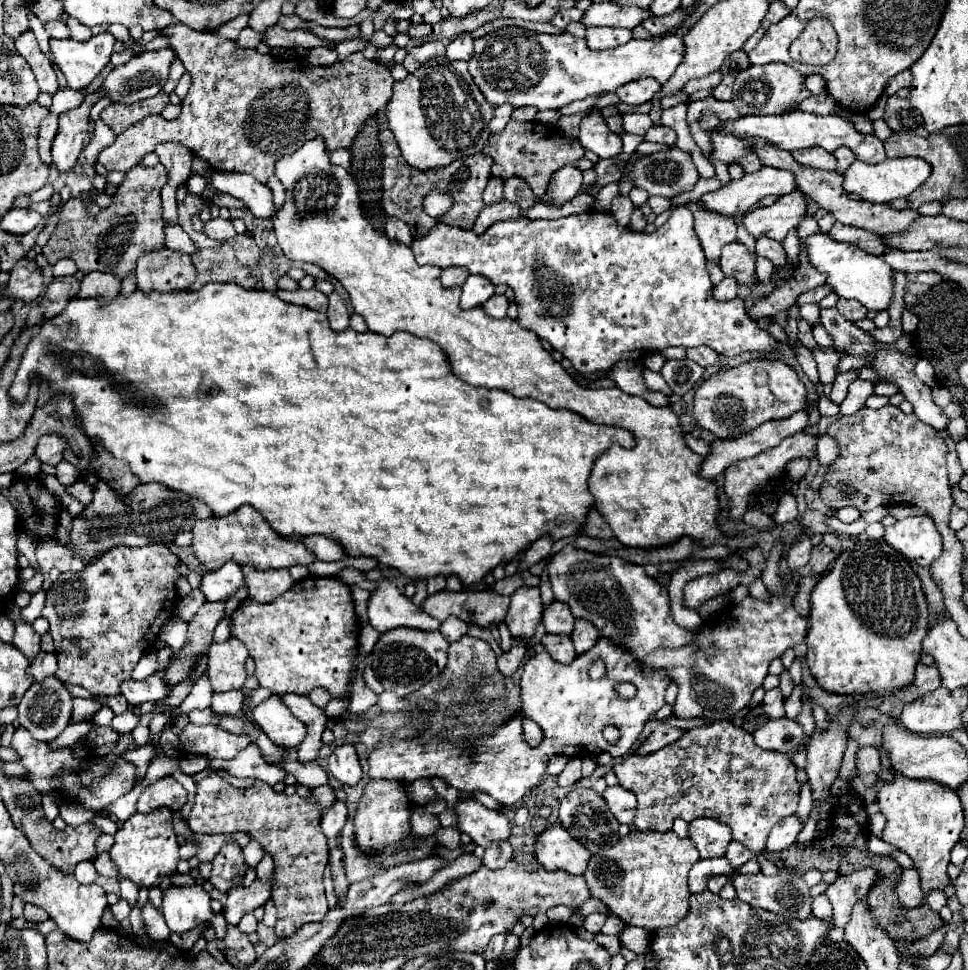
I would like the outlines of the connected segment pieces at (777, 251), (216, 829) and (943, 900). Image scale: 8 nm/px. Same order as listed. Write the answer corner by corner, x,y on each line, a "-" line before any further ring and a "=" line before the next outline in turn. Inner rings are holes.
763,235
763,239
757,239
757,255
767,257
777,271
787,267
787,255
785,255
783,245
775,243
773,239
767,239
765,235
=
211,773
201,779
201,785
197,787
195,805
189,815
189,827
197,834
247,831
265,847
267,853
273,855
279,885
271,895
279,911
275,933
277,937
289,937
301,925
323,919
329,909
323,891
323,869
329,861
329,847
327,837
321,831
321,817
323,811
333,807
335,801
335,791
329,785
313,789
313,801
307,801
299,795
277,793
263,781
257,781
255,787
237,789
219,773
=
931,891
931,893
927,893
923,903
927,903
933,911
939,911
943,905
947,905
947,897
941,891

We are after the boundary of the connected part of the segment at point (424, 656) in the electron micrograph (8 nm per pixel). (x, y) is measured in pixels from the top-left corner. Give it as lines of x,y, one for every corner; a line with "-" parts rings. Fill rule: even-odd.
399,627
399,629
385,631
379,637
369,659
383,689
393,691
397,697
407,697
415,693
419,687
423,687
427,681
431,681
437,673
443,671
443,667
447,665
447,649
449,649
449,643
443,639
439,631

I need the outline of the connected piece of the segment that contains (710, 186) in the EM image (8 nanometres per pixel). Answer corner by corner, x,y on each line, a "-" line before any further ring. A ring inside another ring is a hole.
701,177
691,191
681,193
681,195
677,195
677,197
671,199
671,209
677,207
677,205
685,205
685,203
689,203
689,201
697,201
701,195
711,193
711,191
715,191
715,189
719,189
719,187
721,187
721,183
719,183
715,177
711,177
711,179
703,179
703,177

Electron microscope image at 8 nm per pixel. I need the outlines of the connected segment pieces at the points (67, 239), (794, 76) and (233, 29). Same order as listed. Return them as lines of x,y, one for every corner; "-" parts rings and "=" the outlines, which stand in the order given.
137,163
125,173
121,185
113,195
113,203
101,209
95,217
85,217
77,225
57,225
51,239
43,247
43,255
51,265
59,259
73,259
83,273
89,271
111,271
121,279
135,269
135,261
165,241
163,233
163,211
161,211
161,187
167,181
167,169
159,163
145,167
=
769,63
769,65
761,65
761,67
749,67
745,71
739,71
735,85
733,85
733,103
737,107
737,111
741,115
751,115
751,113
783,113
791,107
797,107
797,103
801,103
805,97
809,97
811,93
805,89
805,77
799,75
799,71
795,71
789,65
783,63
=
239,15
239,17
235,17
233,21
229,21
229,23
221,25
221,27
217,27
217,29
213,29
211,33
217,33
217,35
229,37
229,39
235,39
235,37
239,35
239,31
241,31
243,27
247,27
247,21
249,21
249,15

